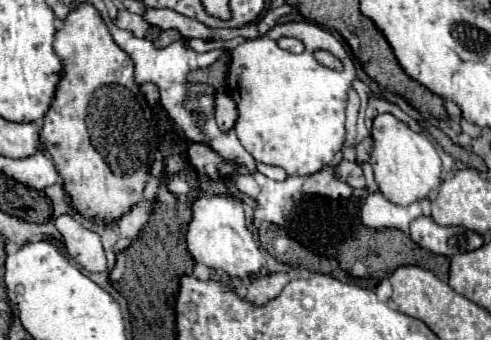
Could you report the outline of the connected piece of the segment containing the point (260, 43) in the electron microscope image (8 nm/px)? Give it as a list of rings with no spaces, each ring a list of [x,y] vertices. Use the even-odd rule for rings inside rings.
[[[292,21],[272,27],[268,33],[264,33],[258,39],[244,41],[242,45],[232,49],[232,63],[230,63],[230,75],[228,75],[228,95],[238,105],[238,123],[234,127],[238,139],[242,141],[244,149],[256,159],[266,165],[282,167],[288,175],[312,175],[326,167],[334,155],[342,149],[344,143],[344,111],[348,101],[348,89],[352,81],[356,79],[354,63],[344,49],[344,45],[326,29],[322,29],[316,23],[306,21]],[[280,37],[302,37],[306,51],[300,55],[288,53],[278,47],[276,39]],[[316,49],[326,49],[332,55],[336,55],[344,63],[344,71],[334,71],[324,65],[320,65],[314,59]]]

